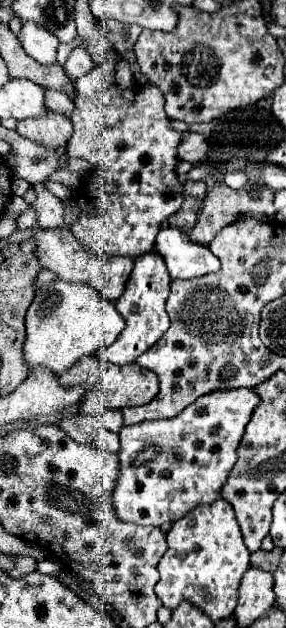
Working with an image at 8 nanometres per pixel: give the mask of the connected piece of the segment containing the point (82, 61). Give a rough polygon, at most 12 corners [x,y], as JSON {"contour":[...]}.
{"contour":[[84,47],[72,49],[64,63],[72,79],[92,69],[92,59]]}

